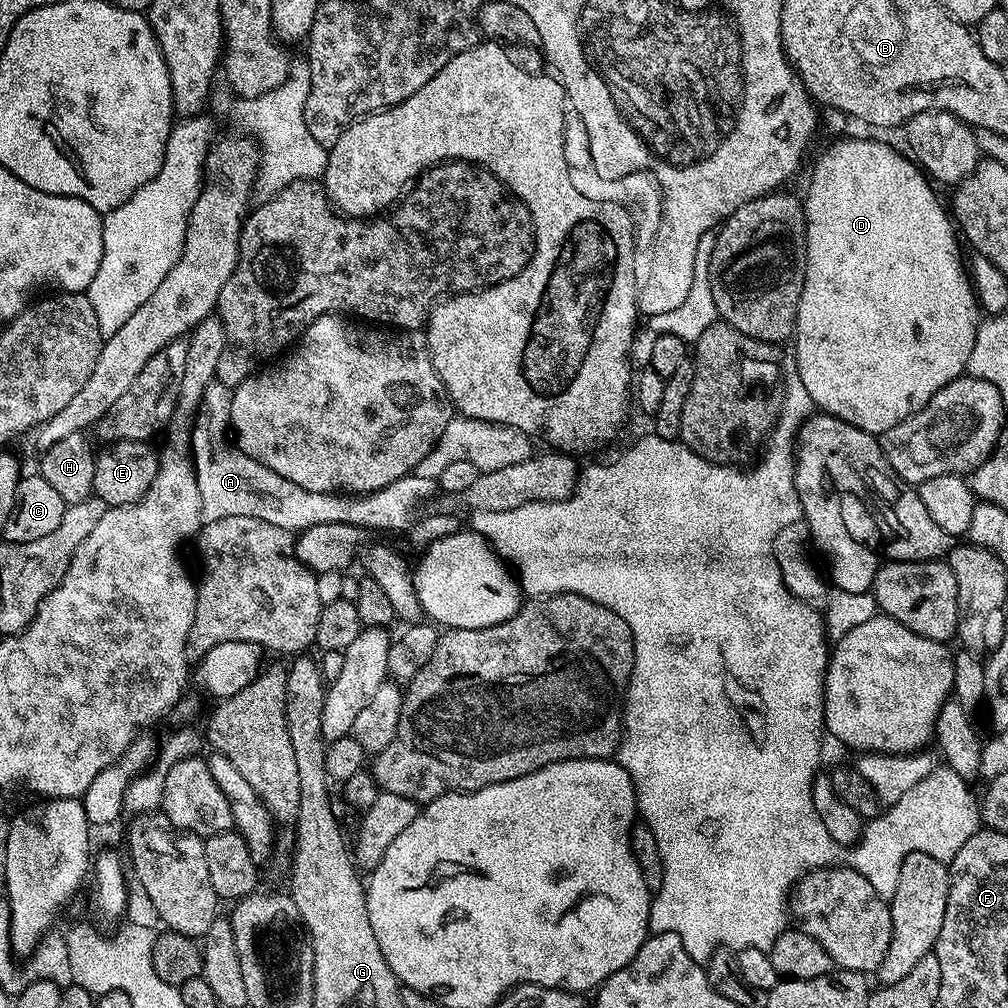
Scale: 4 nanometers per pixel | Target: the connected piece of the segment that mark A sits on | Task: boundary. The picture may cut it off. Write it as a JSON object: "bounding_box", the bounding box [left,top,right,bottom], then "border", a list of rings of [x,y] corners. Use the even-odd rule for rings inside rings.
{"bounding_box":[192,382,437,534],"border":[[[213,382],[192,421],[192,461],[198,478],[198,494],[202,494],[205,521],[258,518],[294,534],[318,523],[348,523],[367,530],[378,528],[382,532],[403,533],[417,519],[416,507],[423,500],[431,501],[437,495],[437,481],[415,474],[406,474],[390,482],[390,486],[374,488],[363,494],[315,492],[298,486],[298,482],[282,478],[282,474],[262,466],[262,462],[254,462],[252,456],[247,456],[244,449],[237,446],[230,418],[233,399],[233,389]]]}

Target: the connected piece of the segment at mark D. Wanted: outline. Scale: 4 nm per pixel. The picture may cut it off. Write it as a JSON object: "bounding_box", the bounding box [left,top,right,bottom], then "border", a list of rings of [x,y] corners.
{"bounding_box":[794,136,982,434],"border":[[[848,136],[845,140],[836,140],[817,158],[816,165],[812,168],[812,177],[808,180],[808,193],[803,193],[802,196],[806,222],[806,270],[794,333],[798,371],[807,393],[821,413],[842,418],[842,422],[850,422],[850,426],[858,426],[858,430],[873,434],[883,434],[898,426],[898,422],[922,410],[922,406],[926,406],[926,402],[930,402],[930,398],[934,398],[934,394],[938,394],[942,386],[965,375],[970,350],[974,346],[976,326],[982,316],[965,261],[964,264],[960,261],[961,241],[958,239],[953,217],[945,205],[944,208],[940,205],[929,177],[901,152],[880,140],[867,140],[864,136]]]}

